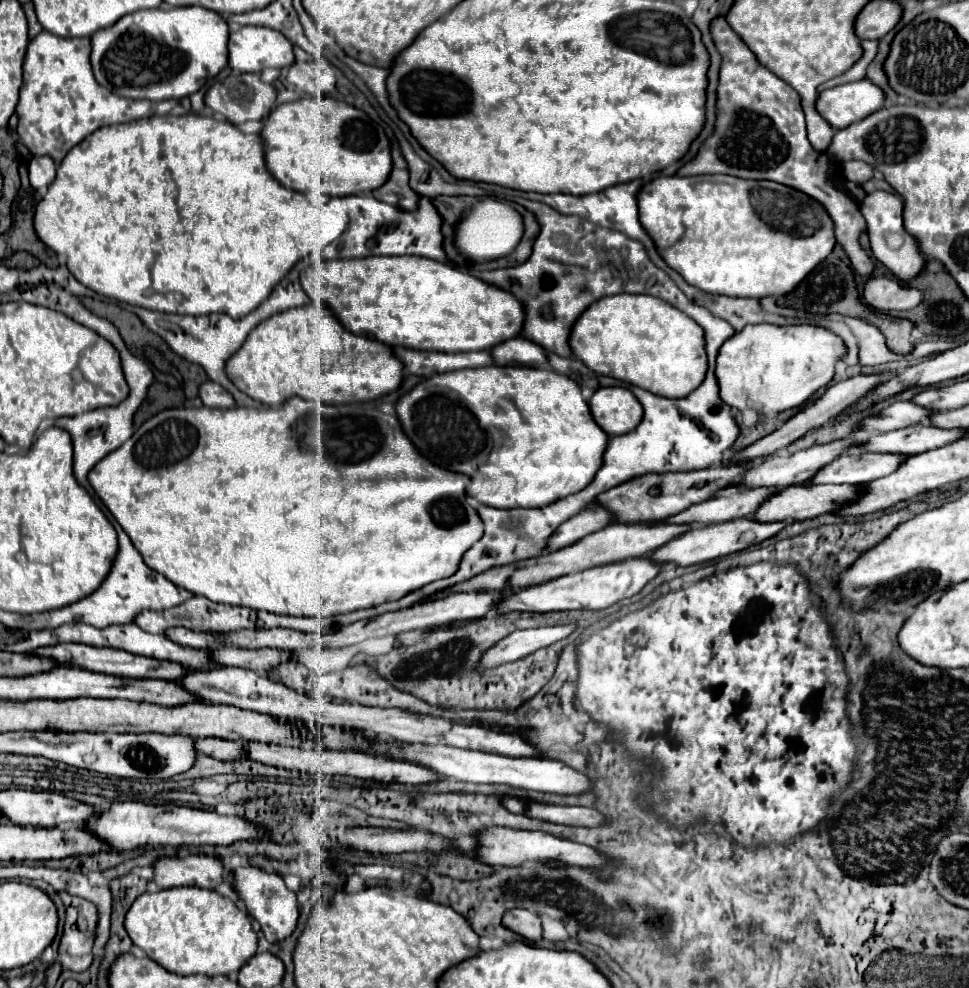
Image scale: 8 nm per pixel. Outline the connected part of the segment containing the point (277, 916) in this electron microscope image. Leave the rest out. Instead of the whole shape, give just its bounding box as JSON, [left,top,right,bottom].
[230,866,298,942]

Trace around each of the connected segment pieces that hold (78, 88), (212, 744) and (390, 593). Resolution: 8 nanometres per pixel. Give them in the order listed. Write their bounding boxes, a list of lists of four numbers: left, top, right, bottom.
[[16,32,178,164],[194,738,244,760],[88,396,484,618]]

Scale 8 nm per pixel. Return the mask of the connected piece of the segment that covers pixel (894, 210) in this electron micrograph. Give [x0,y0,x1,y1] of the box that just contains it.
[860,192,924,282]

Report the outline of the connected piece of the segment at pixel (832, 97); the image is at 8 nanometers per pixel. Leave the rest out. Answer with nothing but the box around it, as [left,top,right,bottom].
[816,78,884,130]

